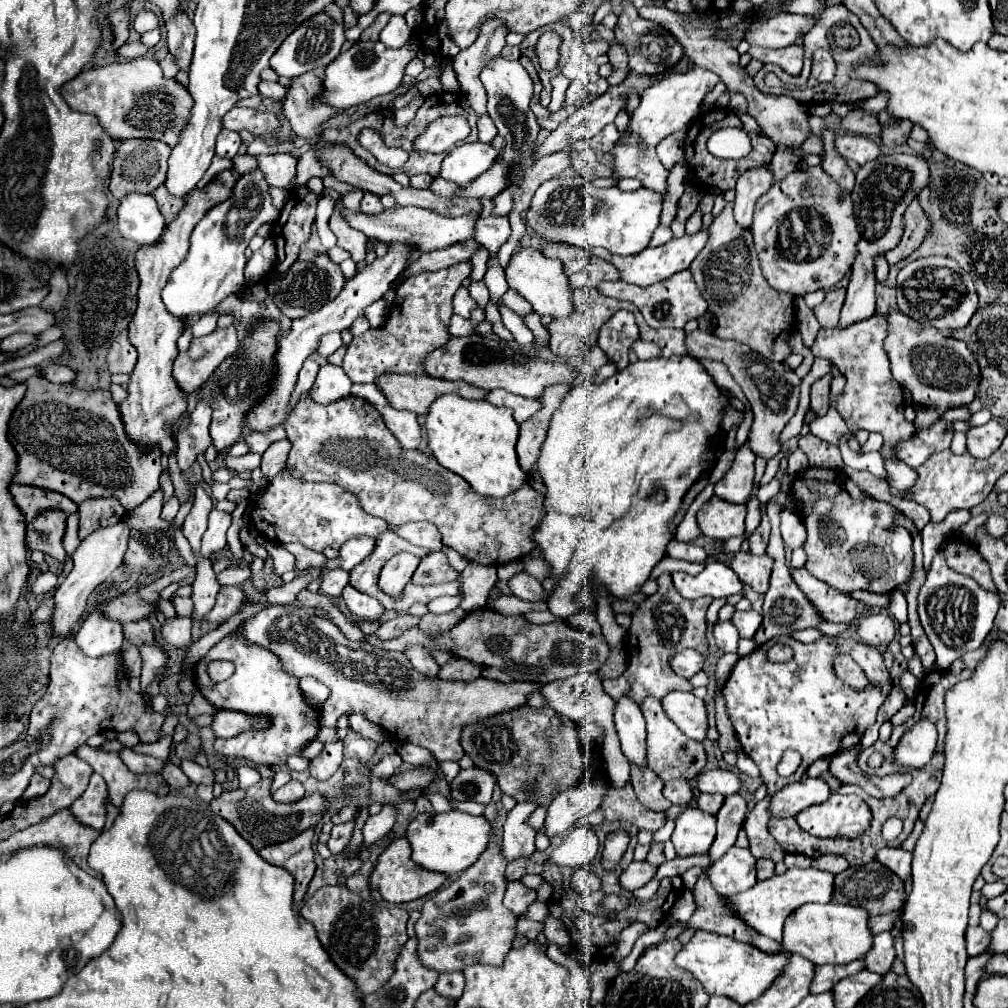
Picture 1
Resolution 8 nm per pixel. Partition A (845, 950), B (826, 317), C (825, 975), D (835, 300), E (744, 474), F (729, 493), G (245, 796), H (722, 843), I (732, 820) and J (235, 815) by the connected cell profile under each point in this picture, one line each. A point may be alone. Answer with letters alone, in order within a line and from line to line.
A
B D
C
E F
G J
H I

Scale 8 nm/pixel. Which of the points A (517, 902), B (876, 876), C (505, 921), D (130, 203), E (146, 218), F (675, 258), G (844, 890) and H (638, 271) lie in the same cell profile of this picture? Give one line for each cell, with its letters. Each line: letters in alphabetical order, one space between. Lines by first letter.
A
B G
C
D E
F H

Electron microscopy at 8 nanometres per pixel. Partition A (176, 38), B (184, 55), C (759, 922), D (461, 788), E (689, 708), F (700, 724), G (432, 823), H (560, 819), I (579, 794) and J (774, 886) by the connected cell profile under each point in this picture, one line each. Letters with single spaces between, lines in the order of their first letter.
A B
C J
D
E F
G
H I

